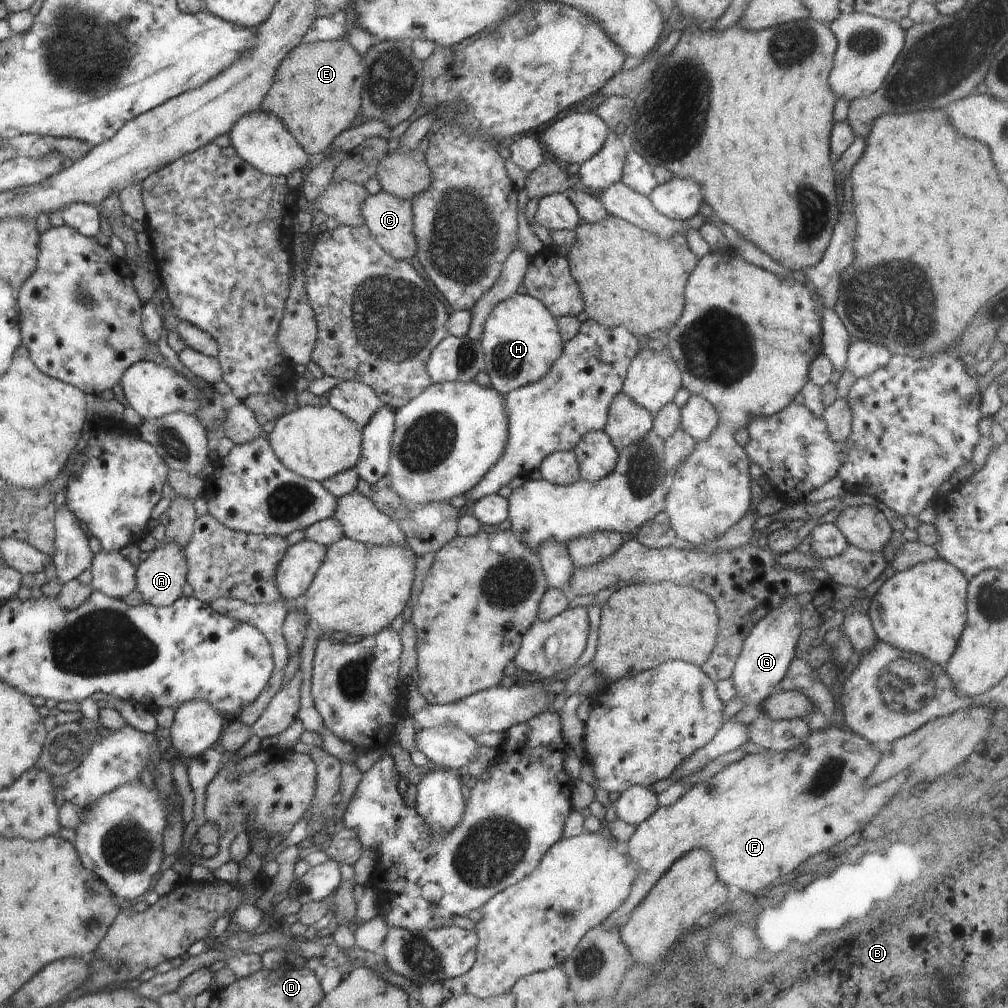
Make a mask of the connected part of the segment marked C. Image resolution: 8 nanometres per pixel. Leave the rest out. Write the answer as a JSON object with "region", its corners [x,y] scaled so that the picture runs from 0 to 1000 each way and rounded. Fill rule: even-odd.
{"region":[[[377,188],[373,192],[365,193],[357,203],[358,211],[367,234],[392,257],[405,258],[414,249],[410,231],[410,208],[405,197],[399,197]]]}

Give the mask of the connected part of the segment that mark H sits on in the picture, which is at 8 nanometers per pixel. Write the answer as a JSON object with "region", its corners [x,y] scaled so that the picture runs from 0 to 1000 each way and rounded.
{"region":[[[510,291],[502,298],[495,300],[486,310],[475,337],[481,351],[481,369],[486,374],[488,385],[497,392],[502,392],[510,386],[532,379],[545,370],[548,362],[554,357],[559,348],[559,337],[555,330],[552,315],[533,297],[526,293]]]}

